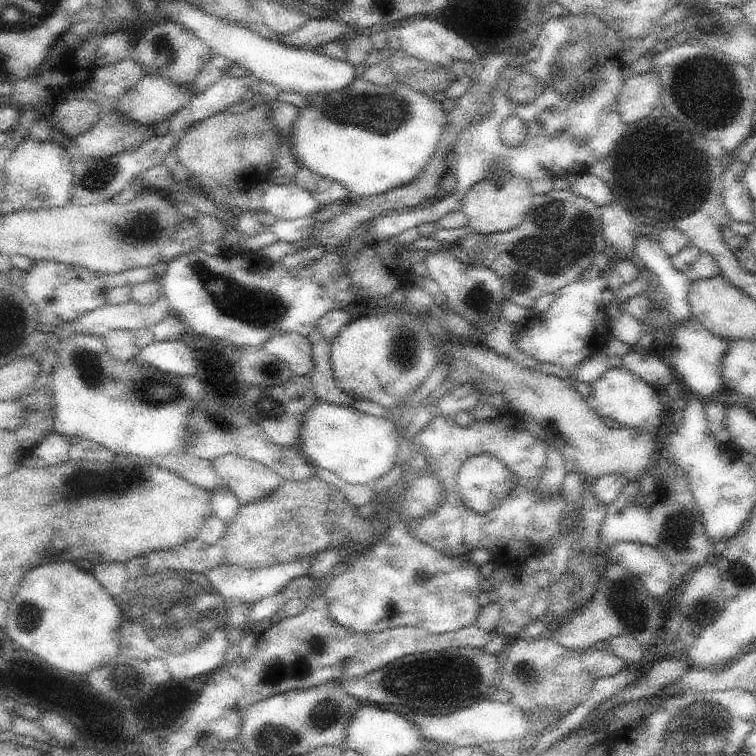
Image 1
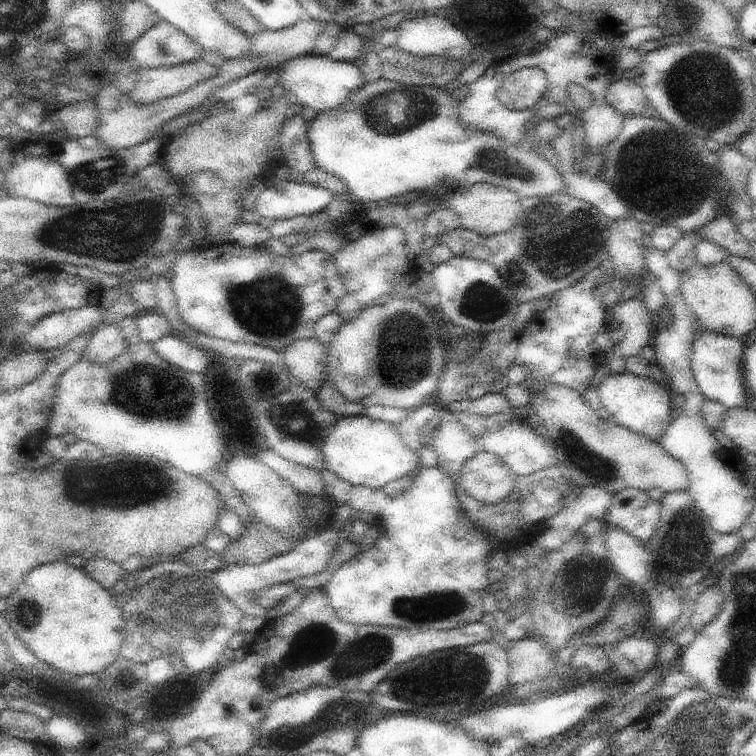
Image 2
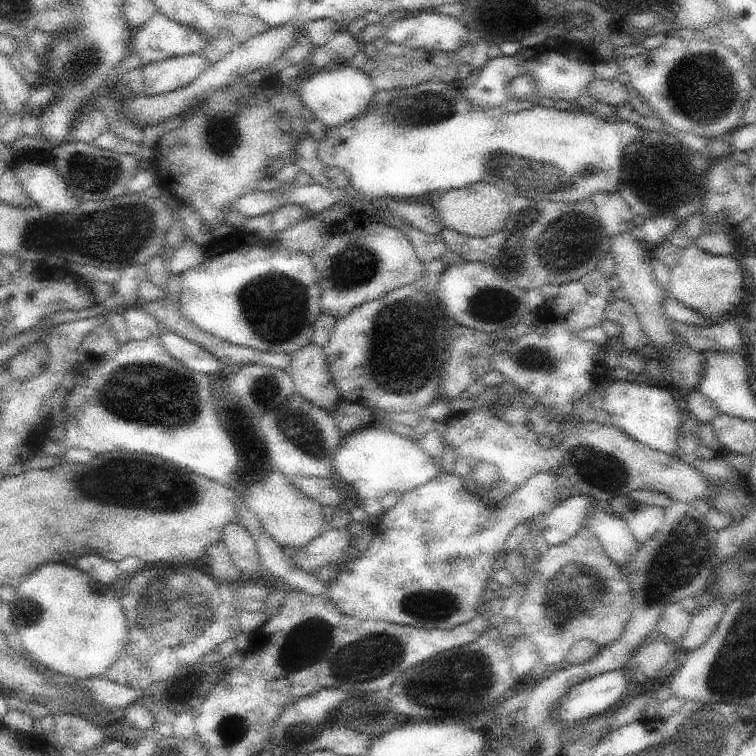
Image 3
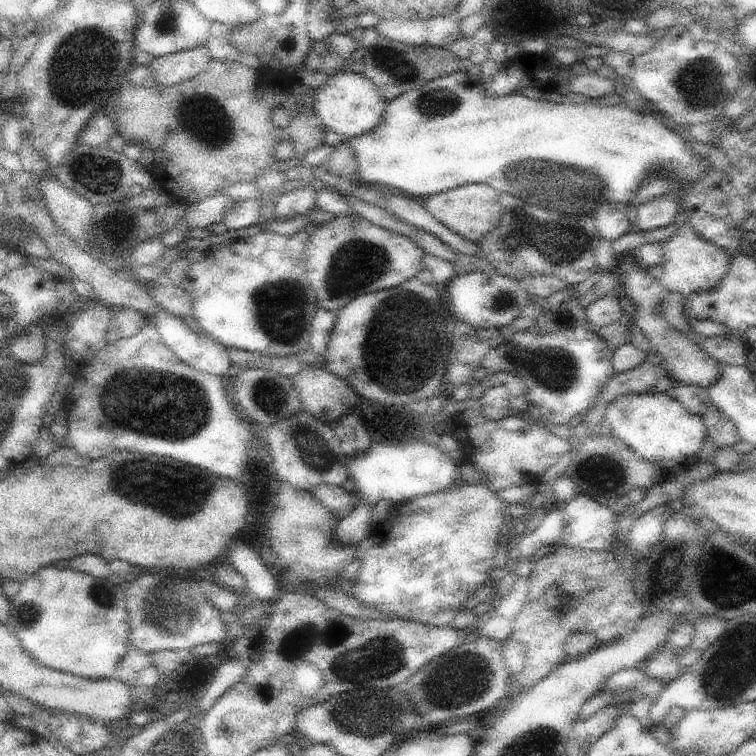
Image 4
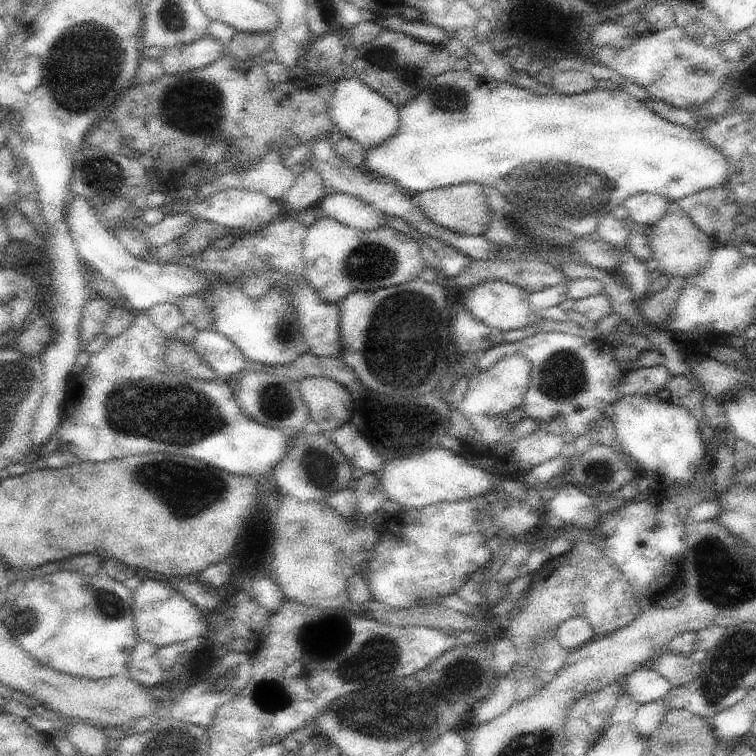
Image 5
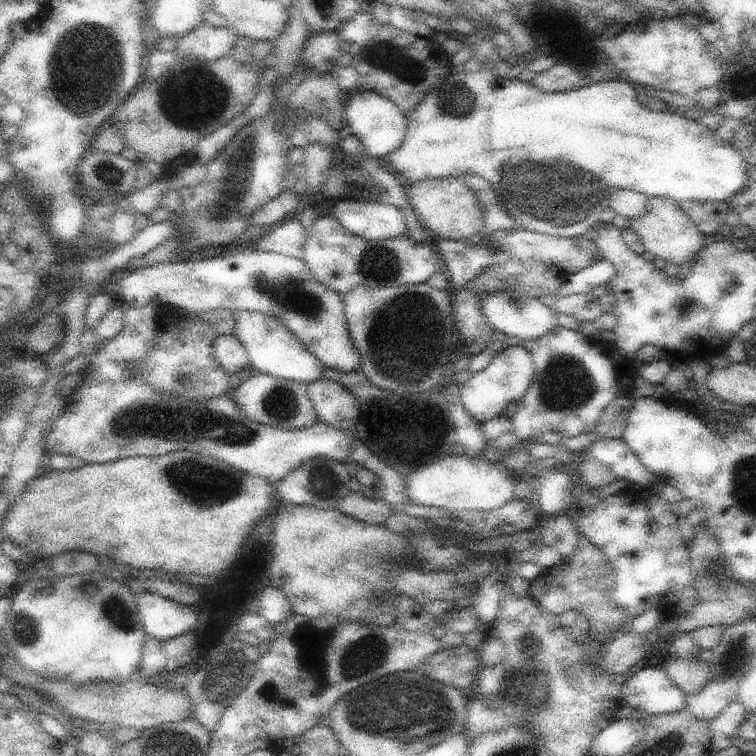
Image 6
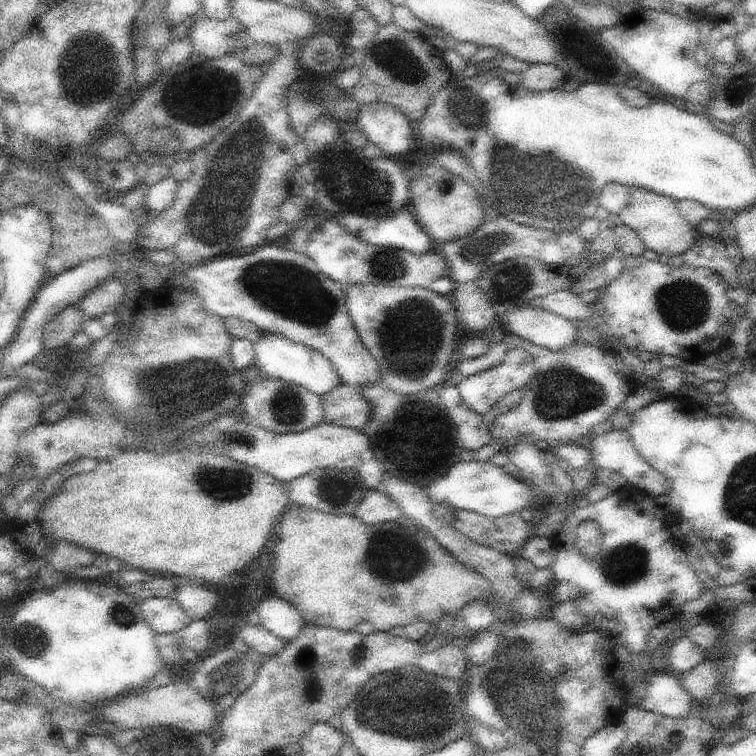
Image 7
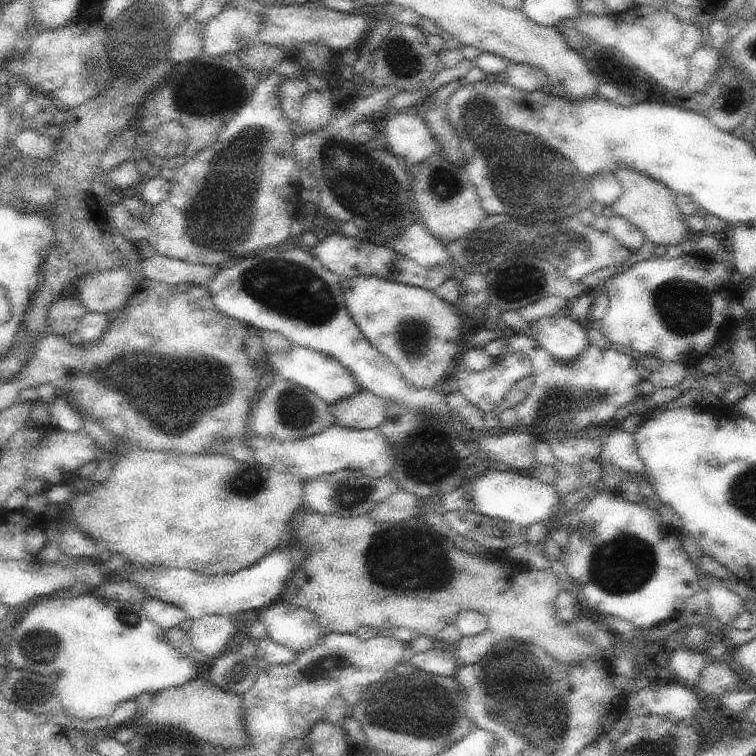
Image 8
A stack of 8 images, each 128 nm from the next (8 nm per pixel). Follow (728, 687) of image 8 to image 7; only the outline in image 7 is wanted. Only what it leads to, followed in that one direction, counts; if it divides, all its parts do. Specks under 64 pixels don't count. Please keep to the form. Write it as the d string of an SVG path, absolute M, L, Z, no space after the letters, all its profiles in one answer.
M705 658L692 670L677 676L690 697L704 700L704 698L710 698L715 691L718 691L717 683L722 674L716 670L716 662Z

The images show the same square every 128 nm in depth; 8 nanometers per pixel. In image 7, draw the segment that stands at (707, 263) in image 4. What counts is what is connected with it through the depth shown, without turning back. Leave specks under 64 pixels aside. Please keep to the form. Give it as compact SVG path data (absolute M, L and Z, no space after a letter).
M638 187L628 188L631 196L629 205L619 212L623 223L636 232L647 249L654 250L658 255L665 254L673 260L680 260L699 240L700 233L696 227L684 218L673 198Z

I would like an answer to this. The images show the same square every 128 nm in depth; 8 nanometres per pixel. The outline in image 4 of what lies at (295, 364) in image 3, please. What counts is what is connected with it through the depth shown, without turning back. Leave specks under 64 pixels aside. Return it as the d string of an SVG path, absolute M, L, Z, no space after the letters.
M324 365L304 367L293 378L293 381L303 406L316 418L328 424L333 420L338 420L354 404L359 402L358 395L352 386L338 378L335 374L332 374L332 371L329 371Z

